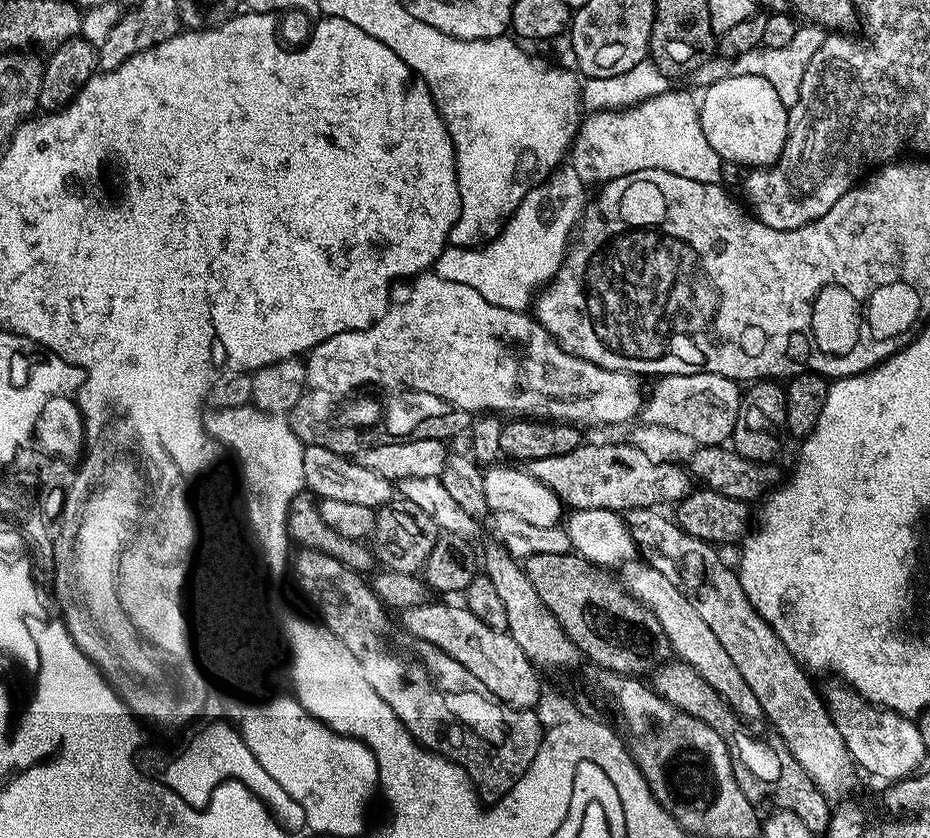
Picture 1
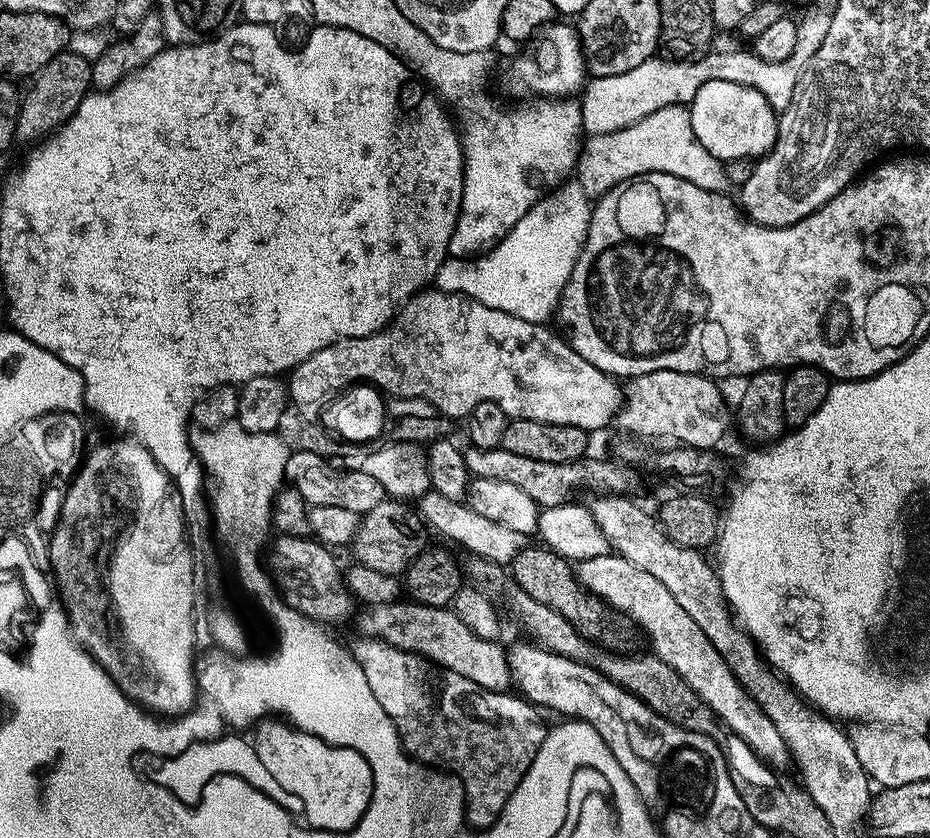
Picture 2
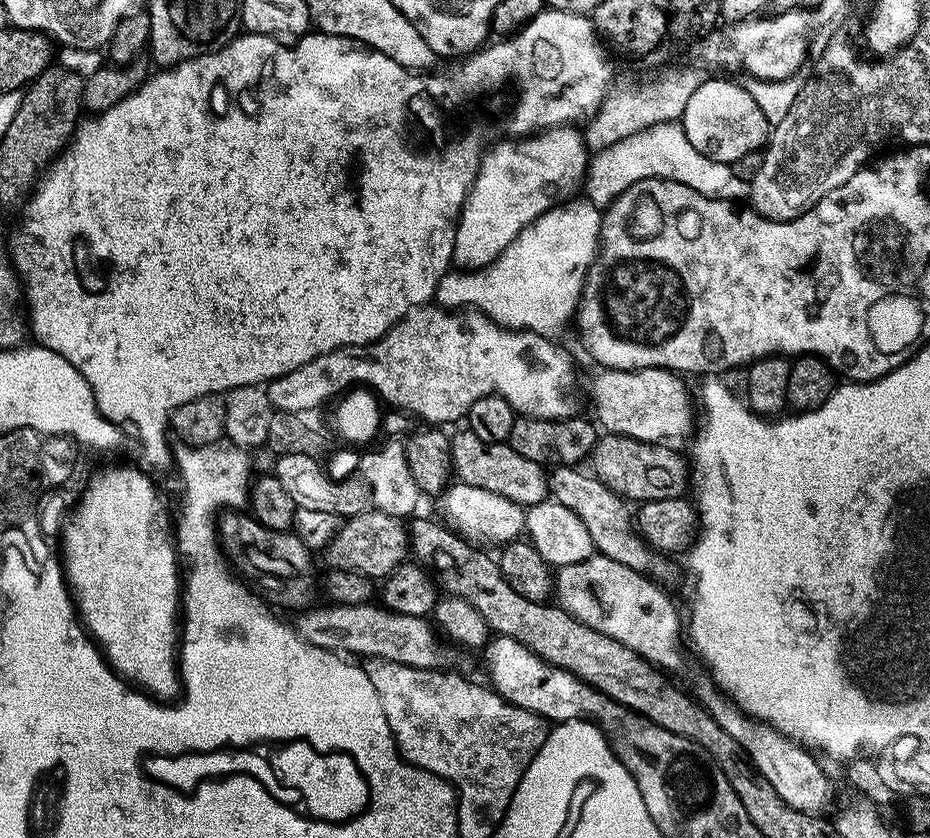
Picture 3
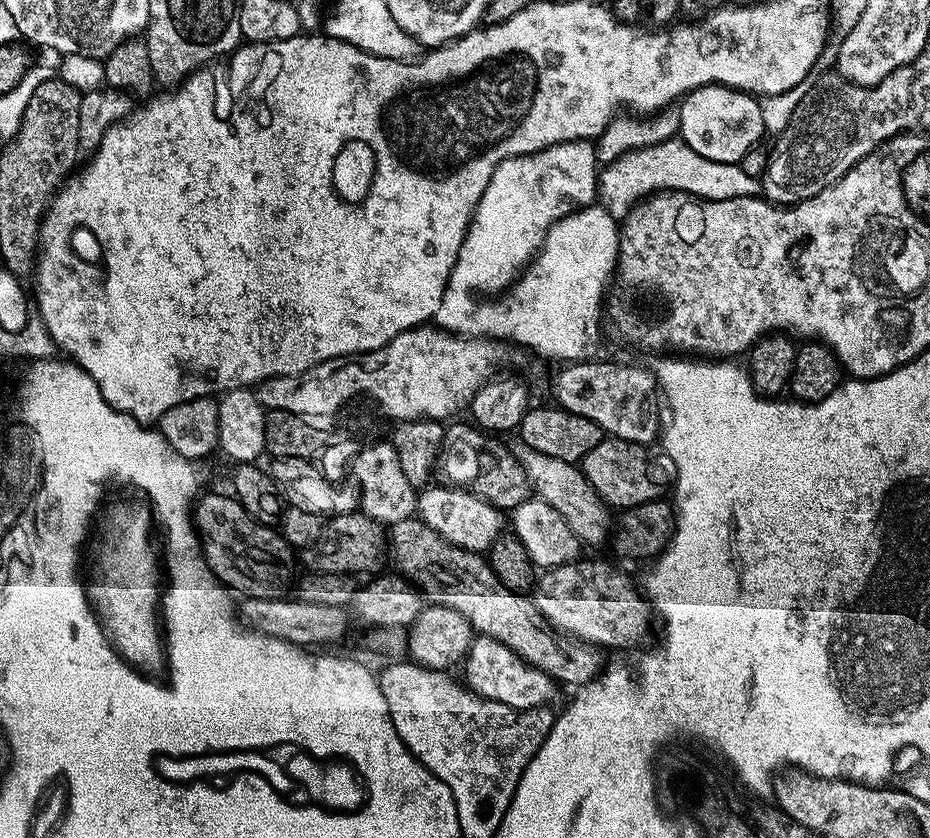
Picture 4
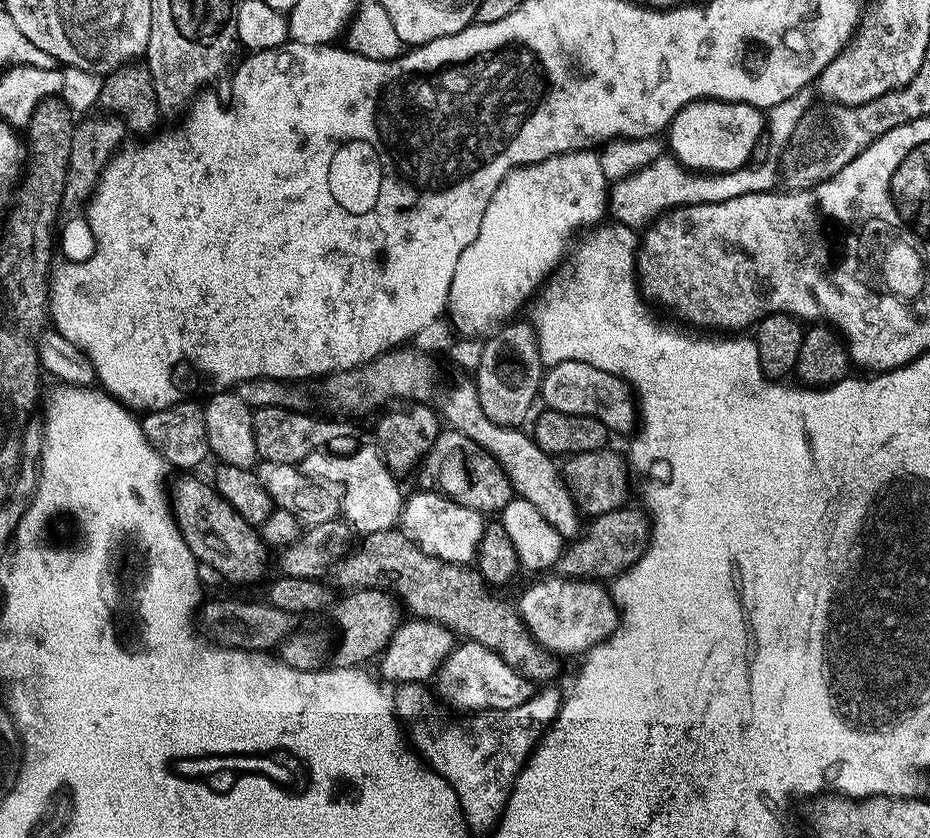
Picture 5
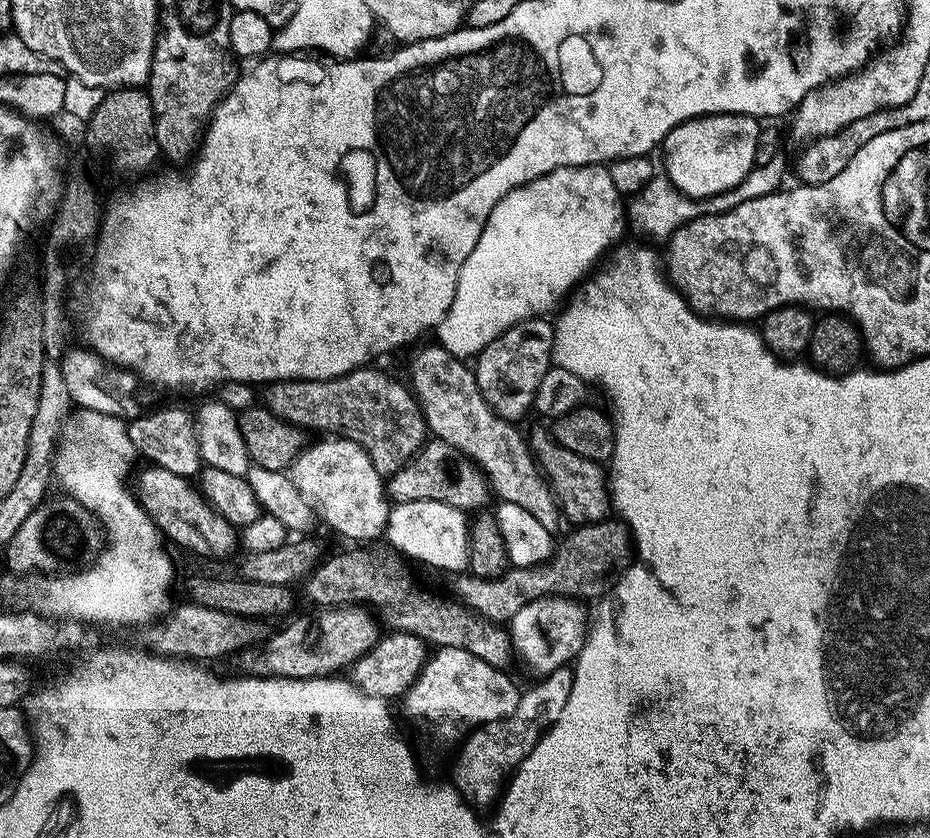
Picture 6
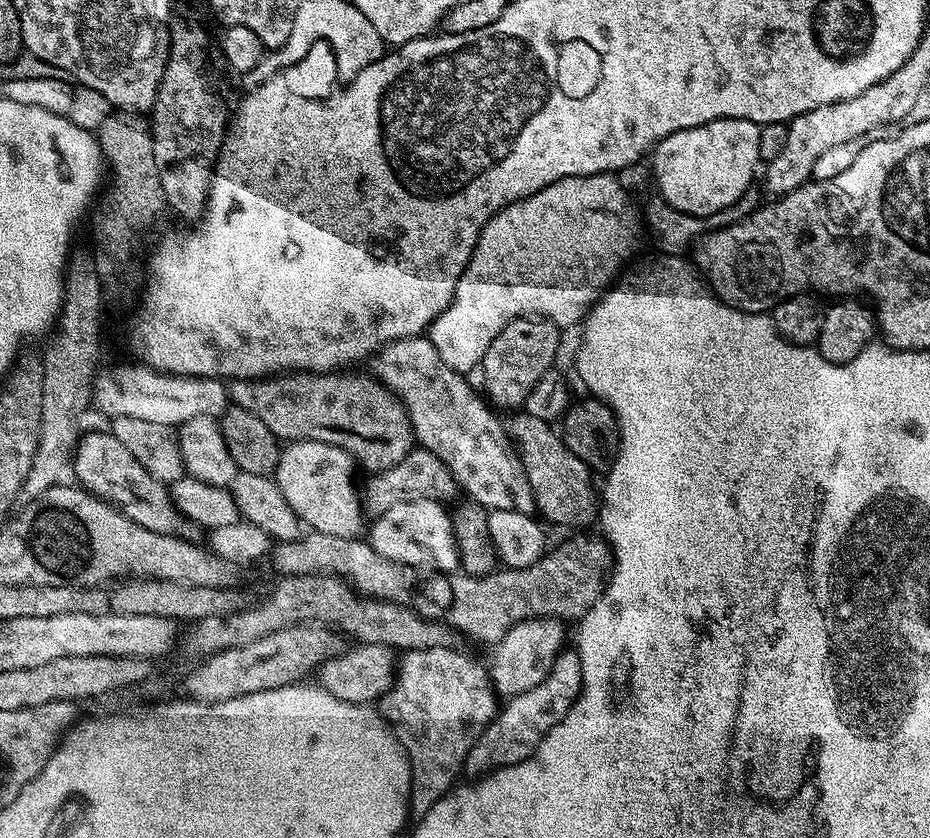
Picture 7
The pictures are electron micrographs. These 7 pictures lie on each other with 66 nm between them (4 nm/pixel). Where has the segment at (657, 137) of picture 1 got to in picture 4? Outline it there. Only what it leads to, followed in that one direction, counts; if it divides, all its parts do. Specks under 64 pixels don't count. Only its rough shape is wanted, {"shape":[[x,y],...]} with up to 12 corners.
{"shape":[[679,138],[622,154],[598,172],[614,217],[657,192],[755,196],[739,164]]}

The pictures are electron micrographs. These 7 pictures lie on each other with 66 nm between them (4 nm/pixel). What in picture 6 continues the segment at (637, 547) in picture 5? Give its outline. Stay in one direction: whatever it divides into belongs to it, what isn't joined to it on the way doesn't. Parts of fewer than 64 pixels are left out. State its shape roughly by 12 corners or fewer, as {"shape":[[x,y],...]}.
{"shape":[[623,523],[581,524],[542,564],[469,575],[459,603],[510,622],[544,596],[599,601],[634,556]]}

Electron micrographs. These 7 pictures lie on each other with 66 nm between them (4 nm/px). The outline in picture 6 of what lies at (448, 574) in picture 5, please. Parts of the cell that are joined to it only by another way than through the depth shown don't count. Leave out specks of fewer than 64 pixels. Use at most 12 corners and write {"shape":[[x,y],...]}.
{"shape":[[342,552],[302,584],[321,609],[507,669],[507,627],[423,592],[399,552]]}

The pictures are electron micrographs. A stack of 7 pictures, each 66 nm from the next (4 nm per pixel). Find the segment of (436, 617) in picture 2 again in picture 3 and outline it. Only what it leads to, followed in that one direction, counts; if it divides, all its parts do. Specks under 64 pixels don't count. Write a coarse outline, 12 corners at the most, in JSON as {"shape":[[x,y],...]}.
{"shape":[[376,602],[312,606],[294,621],[314,646],[441,667],[425,617]]}

